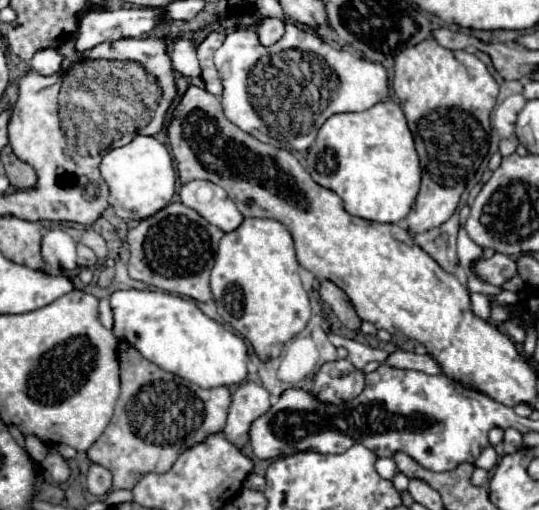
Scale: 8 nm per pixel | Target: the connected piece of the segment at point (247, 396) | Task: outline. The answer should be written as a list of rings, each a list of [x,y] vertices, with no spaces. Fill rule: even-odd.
[[[245,382],[233,394],[227,426],[223,430],[225,438],[237,446],[245,446],[249,442],[249,426],[253,420],[263,416],[269,410],[269,392],[255,382]]]

